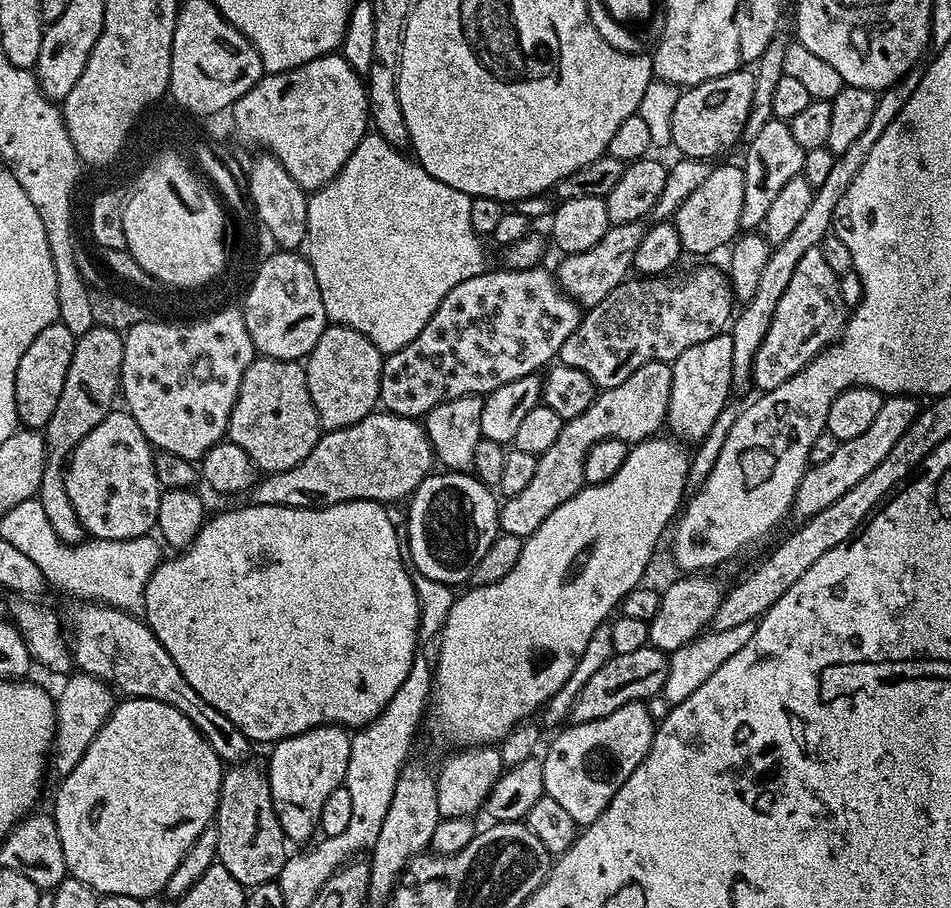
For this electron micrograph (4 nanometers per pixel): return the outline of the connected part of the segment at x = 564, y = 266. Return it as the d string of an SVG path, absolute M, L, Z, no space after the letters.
M639 220L613 224L608 227L606 234L602 234L601 240L595 246L590 246L590 250L567 253L563 257L564 261L554 268L555 279L561 291L584 310L602 302L602 298L606 298L606 294L610 294L614 286L629 279L634 250L638 250L638 242L642 242L644 230L645 225Z

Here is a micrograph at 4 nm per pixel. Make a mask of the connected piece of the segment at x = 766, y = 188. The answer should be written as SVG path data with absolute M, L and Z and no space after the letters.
M773 118L762 126L762 131L752 140L747 141L748 149L744 152L742 167L744 181L742 182L742 216L740 218L741 229L756 230L761 227L770 211L770 205L774 203L774 197L790 182L790 178L801 175L804 170L804 153L802 146L798 146L793 135L790 134L787 123Z

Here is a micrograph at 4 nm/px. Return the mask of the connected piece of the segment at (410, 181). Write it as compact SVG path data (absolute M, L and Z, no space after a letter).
M366 134L362 138L362 142L358 142L354 154L350 154L350 158L346 158L346 166L342 166L340 173L329 184L315 189L309 195L306 210L306 230L308 231L306 259L314 270L314 278L318 278L322 306L326 306L329 321L342 326L350 326L350 330L358 330L358 334L366 334L366 338L370 338L370 342L374 342L374 346L378 346L378 350L382 354L402 350L408 343L413 342L414 338L421 334L430 318L434 316L434 312L438 310L438 306L446 298L446 294L460 282L485 272L490 264L483 246L480 245L483 244L481 237L477 236L475 230L470 226L472 197L462 194L462 190L454 190L450 186L446 186L446 182L438 182L438 178L429 174L411 155L408 155L409 157L404 155L408 154L395 148L390 142L386 142L386 138Z

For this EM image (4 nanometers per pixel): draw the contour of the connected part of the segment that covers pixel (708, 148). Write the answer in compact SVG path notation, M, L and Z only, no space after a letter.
M741 70L722 74L718 78L703 80L701 84L693 84L687 90L681 91L678 106L674 106L674 122L670 122L673 149L680 151L679 155L693 160L708 160L736 143L741 143L746 118L750 118L750 102L754 99L754 75L751 71Z

